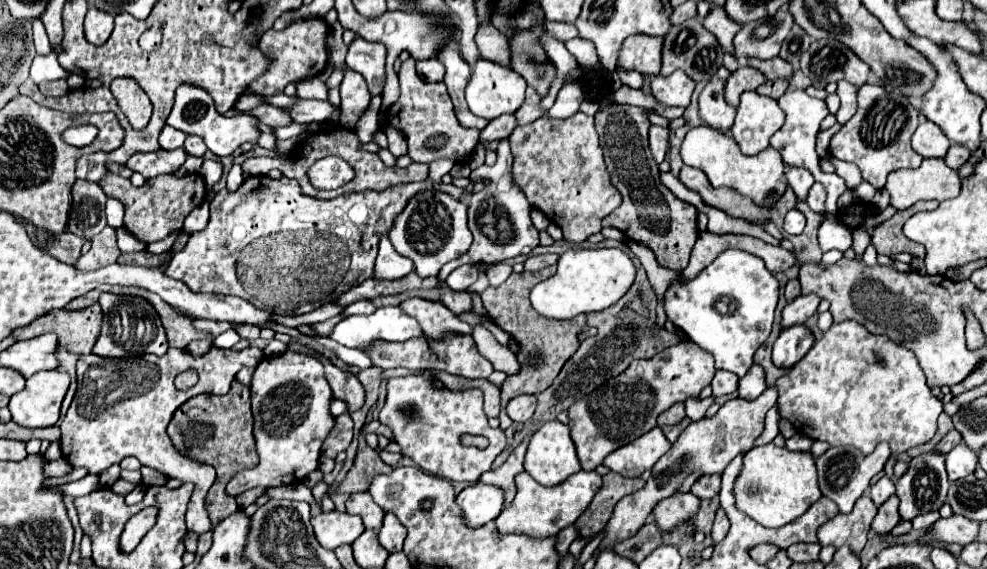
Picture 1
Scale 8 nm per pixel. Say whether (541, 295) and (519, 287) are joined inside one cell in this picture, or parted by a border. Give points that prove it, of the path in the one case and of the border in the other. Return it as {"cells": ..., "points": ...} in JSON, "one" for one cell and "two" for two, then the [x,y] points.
{"cells":"two","points":[[557,265],[556,273],[553,276],[532,288],[530,292],[532,306],[542,316],[546,316],[546,318],[570,319],[579,315],[587,315]]}

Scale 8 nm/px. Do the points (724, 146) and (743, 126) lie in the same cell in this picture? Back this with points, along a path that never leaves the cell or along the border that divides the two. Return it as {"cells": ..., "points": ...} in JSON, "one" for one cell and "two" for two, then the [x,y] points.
{"cells":"two","points":[[729,133],[740,147],[742,154],[746,156],[755,156],[769,147]]}

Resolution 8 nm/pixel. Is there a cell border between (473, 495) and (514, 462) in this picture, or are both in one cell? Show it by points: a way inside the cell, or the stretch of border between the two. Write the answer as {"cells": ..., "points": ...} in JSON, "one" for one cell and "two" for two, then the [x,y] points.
{"cells":"two","points":[[480,481],[487,485],[499,486],[503,490],[505,498],[503,507]]}

